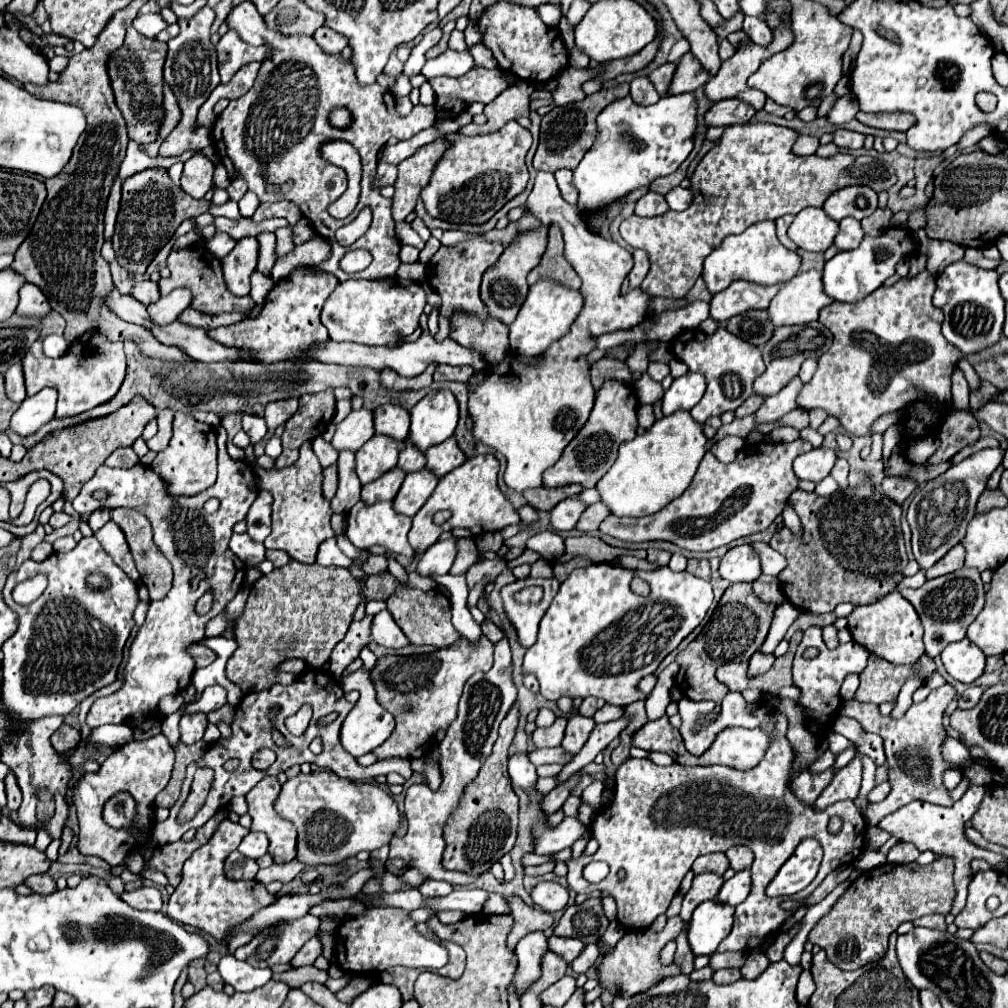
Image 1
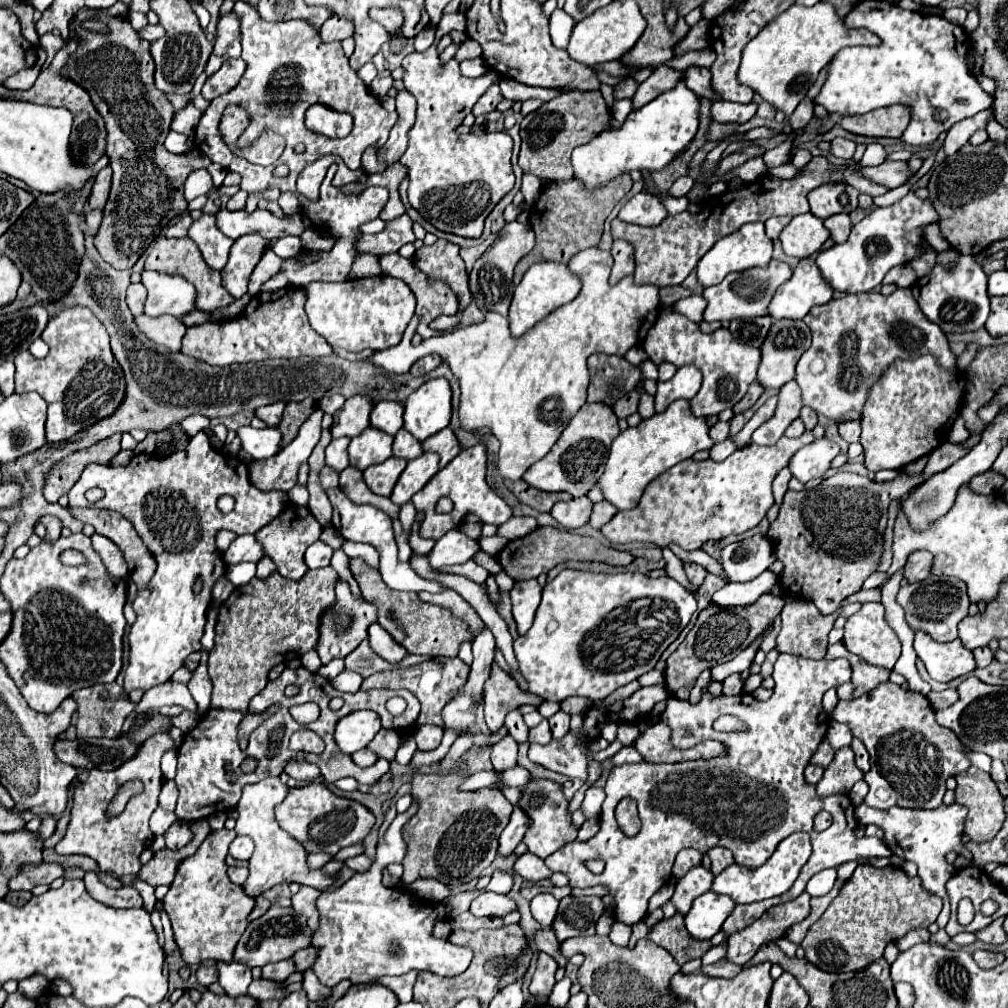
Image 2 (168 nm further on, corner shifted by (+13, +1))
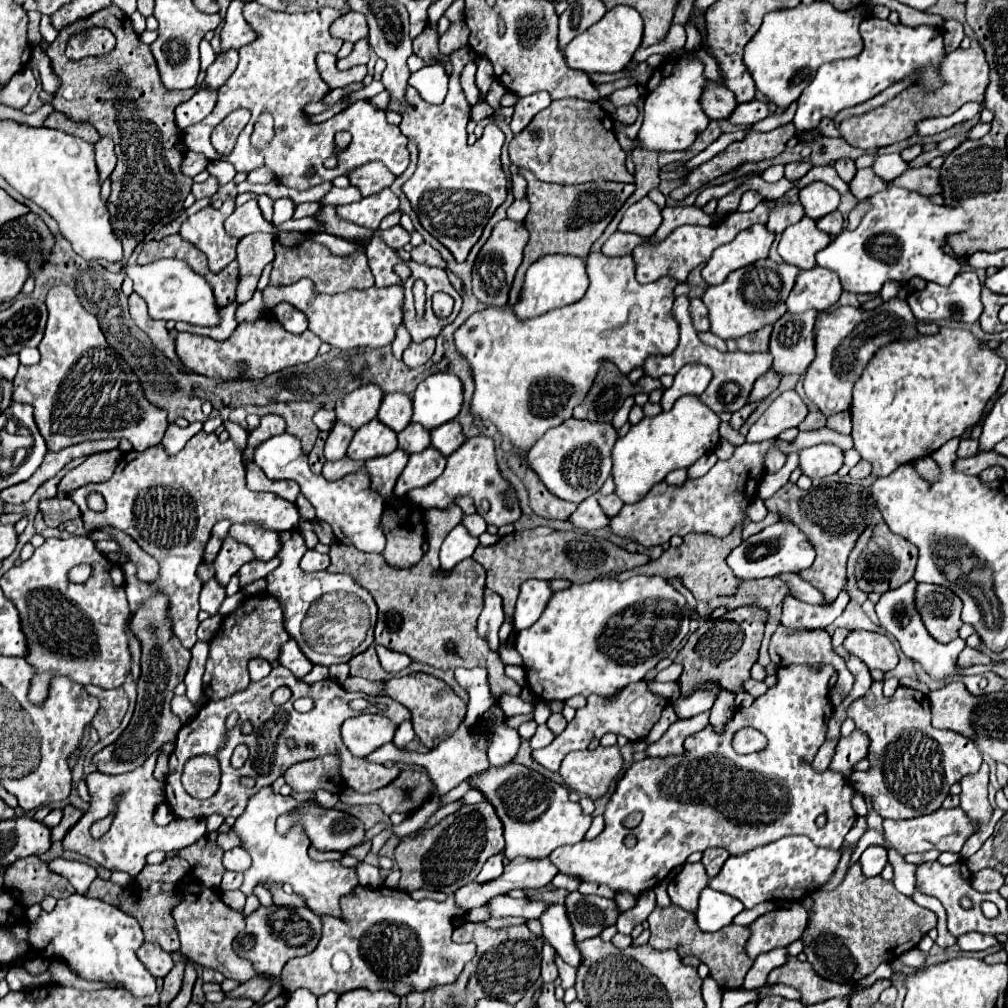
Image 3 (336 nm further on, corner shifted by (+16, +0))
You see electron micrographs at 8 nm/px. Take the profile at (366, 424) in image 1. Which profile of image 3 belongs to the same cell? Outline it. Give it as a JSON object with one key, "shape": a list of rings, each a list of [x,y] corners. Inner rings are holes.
{"shape":[[[366,384],[366,386],[356,388],[348,396],[340,398],[334,410],[340,422],[358,430],[360,426],[376,418],[382,398],[384,398],[384,392],[378,384]]]}

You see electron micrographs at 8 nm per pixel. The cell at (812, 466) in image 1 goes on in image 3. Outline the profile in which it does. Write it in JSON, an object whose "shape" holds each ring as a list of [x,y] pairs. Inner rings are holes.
{"shape":[[[820,444],[800,450],[800,468],[810,478],[836,474],[844,464],[844,452],[834,444]]]}

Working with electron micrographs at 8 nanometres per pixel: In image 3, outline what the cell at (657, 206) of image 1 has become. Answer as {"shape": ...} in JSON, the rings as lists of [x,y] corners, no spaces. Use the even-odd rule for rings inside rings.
{"shape":[[[642,198],[640,202],[636,202],[626,210],[618,230],[648,238],[660,228],[660,224],[662,224],[662,210],[650,198]]]}

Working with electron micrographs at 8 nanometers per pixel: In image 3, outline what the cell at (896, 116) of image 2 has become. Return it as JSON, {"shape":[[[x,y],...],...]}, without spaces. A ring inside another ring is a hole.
{"shape":[[[976,42],[968,50],[958,48],[952,54],[948,54],[940,64],[940,78],[944,80],[942,88],[930,92],[920,84],[912,84],[906,90],[902,90],[896,98],[888,100],[888,104],[878,106],[862,116],[852,116],[842,120],[838,130],[848,144],[858,146],[862,150],[872,150],[902,142],[916,132],[916,124],[924,118],[954,114],[966,102],[984,102],[984,90],[989,84],[989,73],[990,68],[984,50]]]}

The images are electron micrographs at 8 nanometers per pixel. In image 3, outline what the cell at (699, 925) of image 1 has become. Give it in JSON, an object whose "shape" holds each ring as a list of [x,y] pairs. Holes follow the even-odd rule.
{"shape":[[[706,888],[700,894],[700,906],[696,912],[698,928],[702,932],[716,932],[716,930],[732,924],[734,916],[738,916],[742,910],[744,910],[744,906],[734,896]]]}

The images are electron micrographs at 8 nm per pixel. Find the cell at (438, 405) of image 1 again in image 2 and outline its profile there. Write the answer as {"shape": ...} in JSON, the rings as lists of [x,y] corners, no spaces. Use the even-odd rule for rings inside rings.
{"shape":[[[439,377],[439,379],[431,379],[427,383],[423,383],[417,391],[413,391],[407,401],[405,401],[405,431],[409,431],[411,435],[415,435],[415,439],[425,441],[429,435],[435,435],[437,431],[445,429],[449,425],[451,419],[451,387],[447,383],[447,379]]]}

